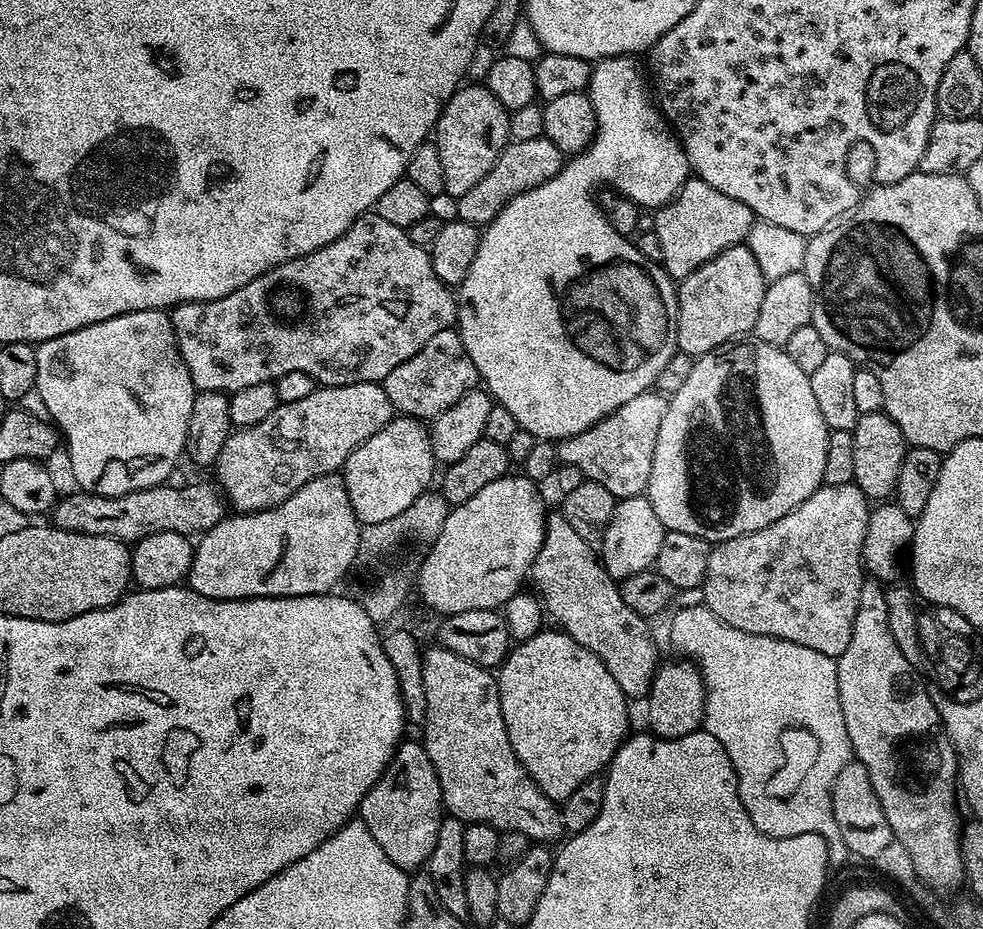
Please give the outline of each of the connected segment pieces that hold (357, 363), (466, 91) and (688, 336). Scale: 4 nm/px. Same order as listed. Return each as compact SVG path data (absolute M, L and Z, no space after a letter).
M373 210L364 216L359 216L350 226L350 230L346 230L346 234L342 234L342 238L330 242L330 246L322 246L318 250L294 258L290 262L276 264L268 272L254 278L254 282L246 282L246 286L242 286L217 300L199 300L198 302L177 304L175 308L171 309L170 315L178 342L178 350L186 362L186 370L190 370L190 378L194 382L197 393L222 392L231 394L238 390L246 390L246 386L258 386L258 382L273 383L291 371L301 371L315 380L317 385L333 388L347 384L375 384L384 381L386 374L390 374L390 370L394 370L394 366L402 366L402 362L406 362L406 358L414 358L414 354L418 354L418 350L422 350L422 346L426 346L426 342L430 342L430 338L434 338L434 334L453 327L457 323L458 296L449 285L442 283L438 274L434 274L429 249L410 242L405 229L391 225L390 222L386 222L385 218L380 217L377 211Z
M476 82L457 88L449 98L434 129L434 143L438 154L442 154L444 192L447 195L459 198L480 179L486 178L498 154L502 154L504 147L510 143L509 115L508 109L494 98L491 90Z
M747 243L736 244L710 258L685 280L676 290L676 347L688 356L699 358L725 344L747 337L758 322L766 277Z

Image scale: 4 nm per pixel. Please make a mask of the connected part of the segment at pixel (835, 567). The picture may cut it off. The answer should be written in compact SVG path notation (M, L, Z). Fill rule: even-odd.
M855 482L851 484L824 484L802 506L790 510L778 522L770 522L762 530L754 530L750 534L742 534L738 538L719 541L713 547L710 554L710 566L706 566L706 578L702 585L703 603L707 604L712 611L726 626L734 626L734 630L742 630L746 634L758 634L759 636L769 636L778 638L786 642L794 642L798 646L810 646L810 650L818 650L818 654L826 654L833 658L839 658L842 650L846 650L850 643L850 634L854 626L854 614L858 610L858 594L862 594L862 586L866 579L866 569L860 559L862 554L862 542L866 538L866 526L868 525L868 513L870 511L870 501L862 494L862 490Z

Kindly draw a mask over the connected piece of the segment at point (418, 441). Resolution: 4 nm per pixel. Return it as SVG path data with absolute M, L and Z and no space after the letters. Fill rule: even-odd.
M396 414L393 415L389 424L382 426L382 430L378 434L366 438L366 442L362 442L362 446L358 446L358 450L354 450L350 454L350 458L346 458L342 475L346 494L350 494L350 506L354 506L357 520L361 525L371 526L388 522L390 518L398 518L398 514L402 514L402 510L406 510L420 495L429 491L431 484L428 483L431 482L432 475L434 475L434 480L437 475L436 471L438 472L438 465L432 449L429 429L415 416Z

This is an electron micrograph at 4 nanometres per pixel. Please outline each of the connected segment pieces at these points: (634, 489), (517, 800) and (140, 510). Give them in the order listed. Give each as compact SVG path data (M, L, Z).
M649 390L630 398L626 406L614 410L594 426L574 434L556 444L556 455L560 464L578 466L584 479L593 480L617 498L638 496L648 491L654 446L658 446L658 426L666 418L669 397L662 392Z
M433 646L424 652L422 682L426 682L426 718L422 725L422 743L440 779L445 809L453 817L464 821L465 825L489 824L499 833L526 834L530 842L539 842L544 846L551 845L551 840L559 841L565 835L560 808L557 801L542 794L514 754L514 746L510 746L506 722L502 718L497 677L489 669L479 668L474 662L450 650Z
M165 482L153 488L134 490L130 494L122 494L121 496L99 496L93 492L81 492L79 490L73 491L73 493L73 496L61 495L57 499L56 506L50 513L51 523L55 527L71 532L81 532L82 534L109 536L125 542L135 542L150 534L162 534L163 532L173 532L189 538L196 538L208 532L226 515L226 497L219 487L212 482L209 482L209 484L186 482L180 488L170 486Z

